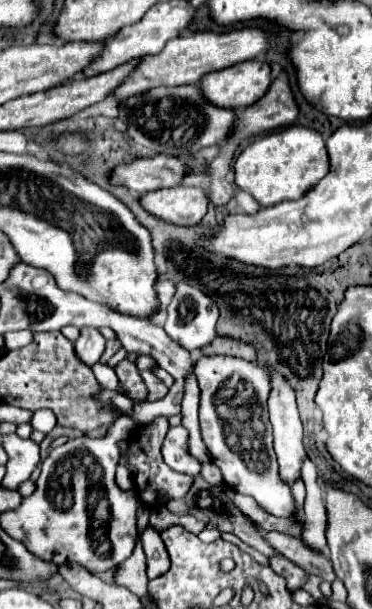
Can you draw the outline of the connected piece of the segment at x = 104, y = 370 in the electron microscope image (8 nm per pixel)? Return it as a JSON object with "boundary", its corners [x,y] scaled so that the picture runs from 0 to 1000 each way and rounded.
{"boundary":[[[258,594],[263,598],[263,608],[253,608],[258,601],[247,598],[247,611],[269,631],[274,640],[323,640],[317,637],[317,621],[306,614],[306,608],[290,601],[290,598],[274,598],[274,594]]]}

